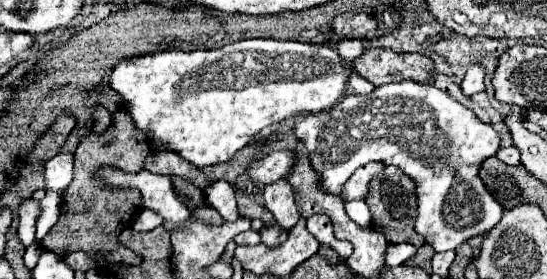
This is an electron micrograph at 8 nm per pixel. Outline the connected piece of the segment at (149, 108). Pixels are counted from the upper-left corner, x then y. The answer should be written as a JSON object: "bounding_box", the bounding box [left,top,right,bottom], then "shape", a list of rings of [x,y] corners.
{"bounding_box":[110,40,352,168],"shape":[[[242,40],[218,50],[164,50],[122,60],[110,74],[110,86],[122,96],[134,126],[156,150],[176,152],[190,164],[204,168],[228,162],[260,130],[288,116],[330,110],[346,94],[344,86],[352,72],[352,64],[342,62],[340,54],[330,46],[290,40]]]}

